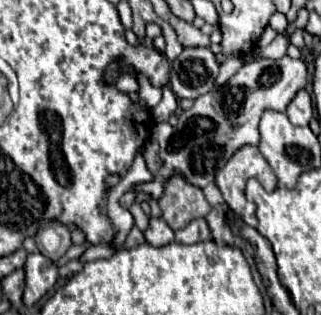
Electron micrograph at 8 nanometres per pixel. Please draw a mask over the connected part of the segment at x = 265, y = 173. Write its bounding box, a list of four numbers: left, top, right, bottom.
[215,145,277,217]

